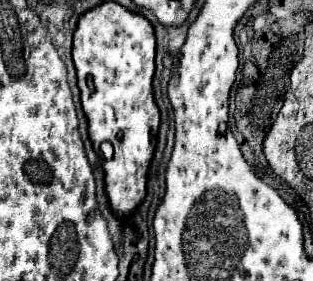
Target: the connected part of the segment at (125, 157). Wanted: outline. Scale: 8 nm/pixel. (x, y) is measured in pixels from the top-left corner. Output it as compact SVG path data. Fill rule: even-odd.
M103 2L79 16L73 34L73 62L77 70L77 86L81 90L81 106L89 122L89 138L96 152L103 140L113 144L113 160L105 164L105 192L109 196L111 208L119 216L127 216L145 196L147 166L151 162L157 130L159 130L159 110L153 102L153 74L155 74L155 32L153 26L139 14L119 6L117 2Z

